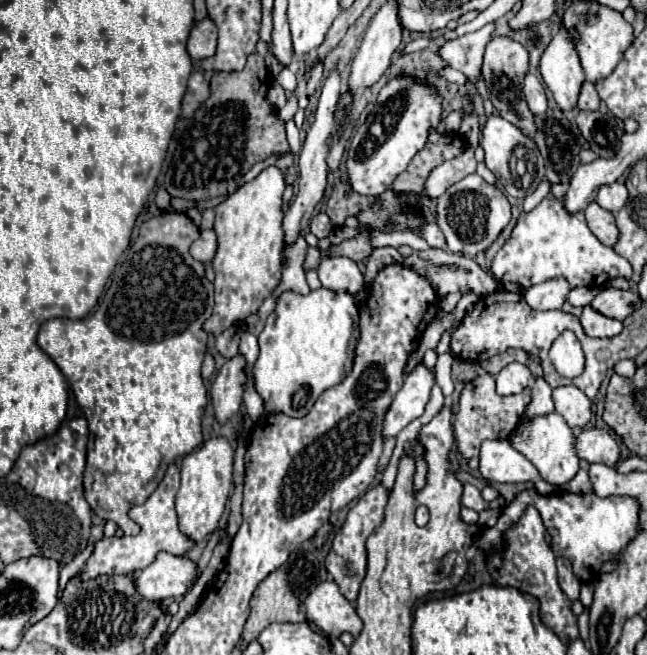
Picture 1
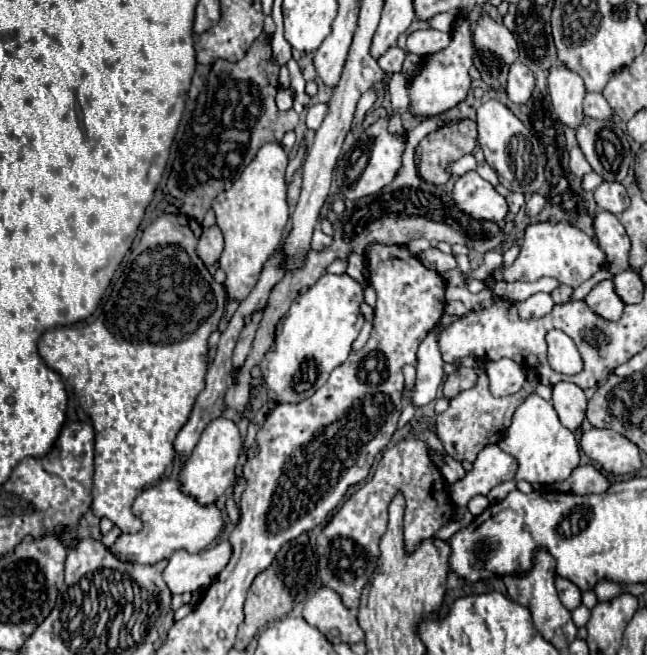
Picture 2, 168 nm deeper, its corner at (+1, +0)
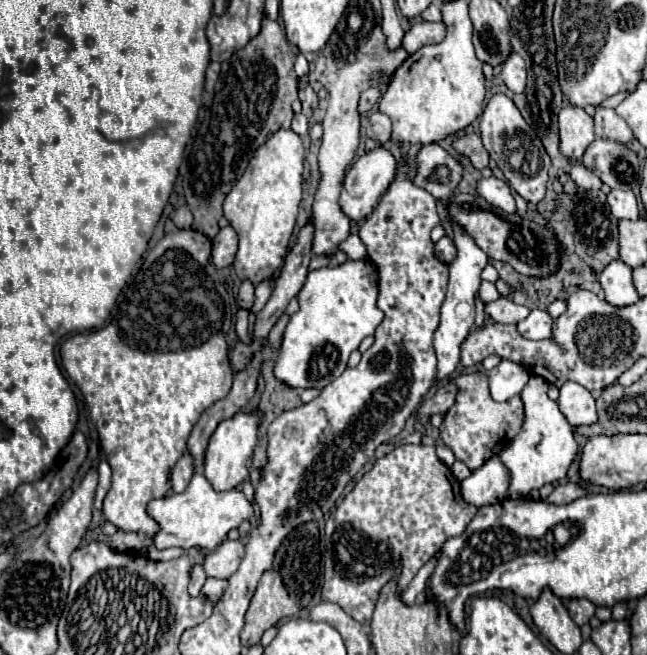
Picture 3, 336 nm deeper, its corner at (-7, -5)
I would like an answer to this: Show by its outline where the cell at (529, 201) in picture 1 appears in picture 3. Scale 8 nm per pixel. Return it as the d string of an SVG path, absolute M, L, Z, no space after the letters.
M483 282L483 284L481 284L481 290L479 290L479 296L481 296L481 302L483 302L483 304L489 304L489 302L497 300L501 294L499 294L499 290L495 288L495 282Z

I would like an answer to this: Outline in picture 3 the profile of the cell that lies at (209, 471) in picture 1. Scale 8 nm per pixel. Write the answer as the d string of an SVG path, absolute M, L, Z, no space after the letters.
M253 410L253 412L237 412L233 418L223 420L217 430L213 432L207 452L205 452L205 478L213 484L213 488L217 488L219 492L229 490L229 488L237 488L247 476L249 476L249 464L251 464L251 456L253 456L253 448L257 444L257 434L259 434L259 426L261 426L261 412Z

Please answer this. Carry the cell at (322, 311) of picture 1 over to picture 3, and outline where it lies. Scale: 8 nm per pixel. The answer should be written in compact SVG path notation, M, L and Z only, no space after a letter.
M369 258L347 260L309 272L297 294L301 308L291 316L279 348L275 376L293 388L325 388L341 376L349 354L383 320L383 312L377 308L377 294L377 268Z

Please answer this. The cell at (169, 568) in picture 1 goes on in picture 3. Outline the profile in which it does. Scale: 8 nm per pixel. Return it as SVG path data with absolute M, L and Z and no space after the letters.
M223 540L219 548L205 556L205 572L213 578L229 578L245 556L245 544L241 540Z

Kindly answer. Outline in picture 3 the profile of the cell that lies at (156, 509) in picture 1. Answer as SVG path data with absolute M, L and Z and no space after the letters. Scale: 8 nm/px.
M195 472L185 492L181 494L171 492L163 498L151 500L147 506L147 512L161 526L161 530L153 536L153 542L159 550L173 548L173 546L181 546L181 548L197 546L211 552L223 542L227 532L231 528L237 528L243 520L249 520L251 524L255 524L253 504L245 498L241 490L233 488L233 490L217 492L213 490L209 480L201 472Z

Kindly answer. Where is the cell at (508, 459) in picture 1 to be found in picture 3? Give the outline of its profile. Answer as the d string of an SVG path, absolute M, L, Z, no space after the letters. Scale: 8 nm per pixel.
M497 456L489 458L481 468L473 470L469 478L461 482L463 500L481 508L485 504L495 504L507 496L509 472Z

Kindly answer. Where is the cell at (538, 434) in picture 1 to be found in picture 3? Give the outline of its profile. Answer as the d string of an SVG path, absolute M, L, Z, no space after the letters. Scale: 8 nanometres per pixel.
M531 374L527 386L521 392L525 404L525 422L515 440L499 454L501 462L509 470L509 498L527 496L531 490L541 488L549 482L559 482L567 476L571 462L577 456L577 442L573 438L573 426L567 422L557 402L547 396L547 382L541 376Z

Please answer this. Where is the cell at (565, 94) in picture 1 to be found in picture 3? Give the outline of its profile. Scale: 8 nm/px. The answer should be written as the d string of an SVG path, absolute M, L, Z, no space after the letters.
M563 106L559 112L559 152L569 160L581 160L593 140L593 118L583 108Z

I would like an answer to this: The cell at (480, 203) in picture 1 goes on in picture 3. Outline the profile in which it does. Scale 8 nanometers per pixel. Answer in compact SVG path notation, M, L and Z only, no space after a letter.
M485 178L477 184L477 192L495 208L501 208L507 214L515 212L515 198L511 194L511 188L505 180L499 178Z

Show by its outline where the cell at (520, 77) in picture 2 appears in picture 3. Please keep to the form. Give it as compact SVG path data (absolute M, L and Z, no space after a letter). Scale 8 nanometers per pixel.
M511 52L507 56L507 60L501 64L501 78L511 92L523 92L525 90L527 68L525 68L525 60L517 52Z

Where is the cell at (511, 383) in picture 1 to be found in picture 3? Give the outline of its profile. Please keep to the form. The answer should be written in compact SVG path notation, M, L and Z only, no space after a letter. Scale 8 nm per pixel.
M503 360L499 366L495 366L489 372L489 388L491 388L491 398L497 402L505 402L513 396L517 396L523 386L529 380L529 372L521 368L515 362Z

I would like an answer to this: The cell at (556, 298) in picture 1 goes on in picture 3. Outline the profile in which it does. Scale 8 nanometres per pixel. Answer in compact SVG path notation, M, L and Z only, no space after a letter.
M531 310L531 314L517 324L517 330L527 340L543 340L551 336L553 318L545 310Z

